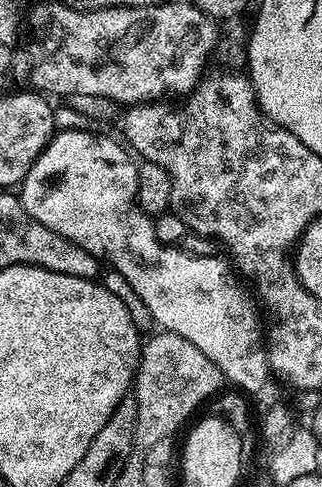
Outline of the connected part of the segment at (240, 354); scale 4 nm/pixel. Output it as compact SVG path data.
M59 130L51 139L49 145L45 147L38 155L38 162L34 163L30 167L29 173L27 173L25 179L20 184L20 198L24 209L30 212L30 216L36 221L40 221L40 225L48 225L52 229L52 233L60 233L68 241L78 243L80 249L85 251L93 251L96 258L100 261L106 261L110 259L109 266L118 270L120 273L126 275L127 281L134 285L135 293L137 297L140 297L143 301L143 305L149 308L151 320L155 324L162 324L165 330L173 331L174 334L190 339L192 345L196 345L200 349L200 353L214 357L214 364L216 369L222 371L223 380L229 381L230 379L235 388L238 389L257 389L258 387L267 383L271 378L272 372L270 370L270 364L266 362L266 349L264 346L264 335L258 327L254 324L254 307L256 311L256 303L253 298L246 299L246 295L242 291L238 291L238 283L240 279L237 274L232 273L229 266L222 267L222 263L218 259L197 259L194 255L189 255L186 251L172 251L176 249L168 249L167 244L158 243L157 237L151 227L151 220L143 217L136 210L134 204L134 180L136 178L136 163L135 160L130 160L126 156L127 148L125 146L118 147L118 143L114 139L105 139L102 135L97 135L94 131L62 131Z

